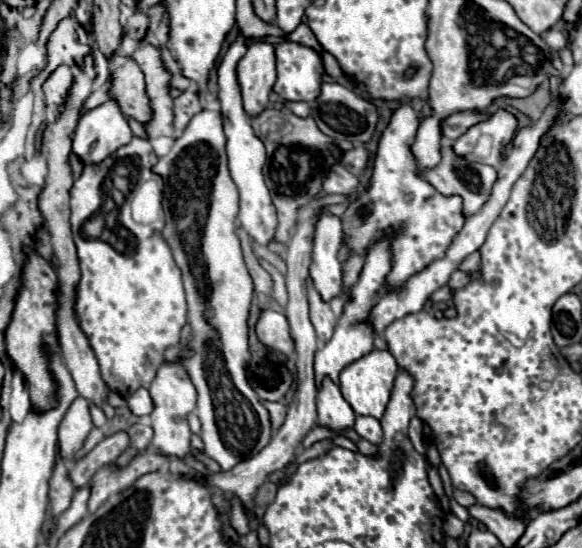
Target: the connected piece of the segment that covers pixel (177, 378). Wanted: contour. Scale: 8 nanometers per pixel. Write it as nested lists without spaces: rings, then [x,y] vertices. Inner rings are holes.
[[[171,362],[171,364],[163,364],[157,370],[157,376],[149,388],[151,398],[153,398],[153,412],[151,412],[151,426],[153,426],[153,442],[151,448],[161,454],[161,456],[177,456],[177,458],[185,458],[191,452],[191,430],[187,424],[187,414],[191,410],[195,410],[195,400],[197,400],[197,390],[191,384],[191,380],[187,378],[187,372]]]

